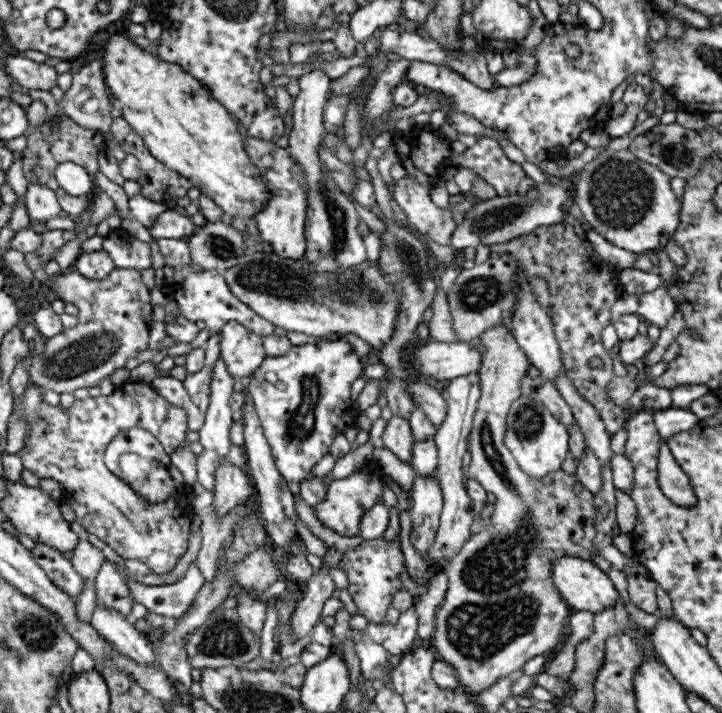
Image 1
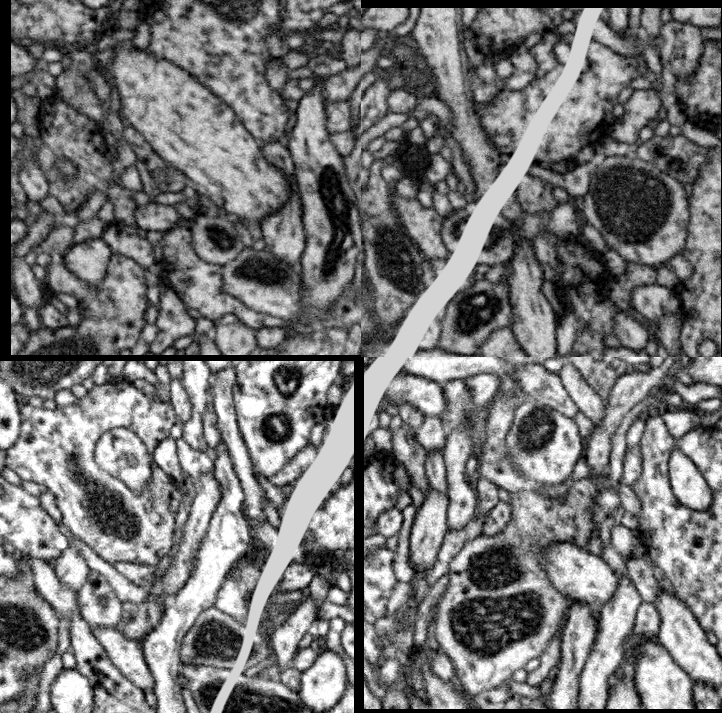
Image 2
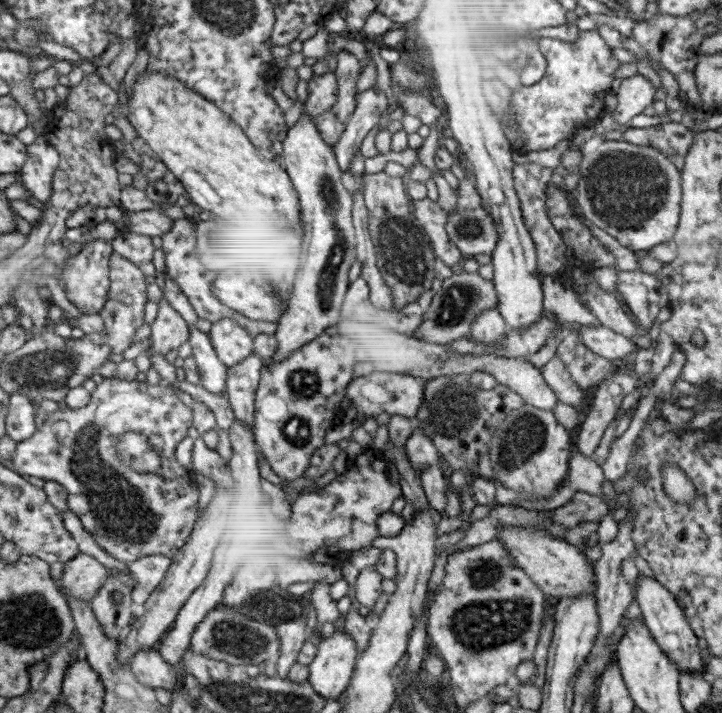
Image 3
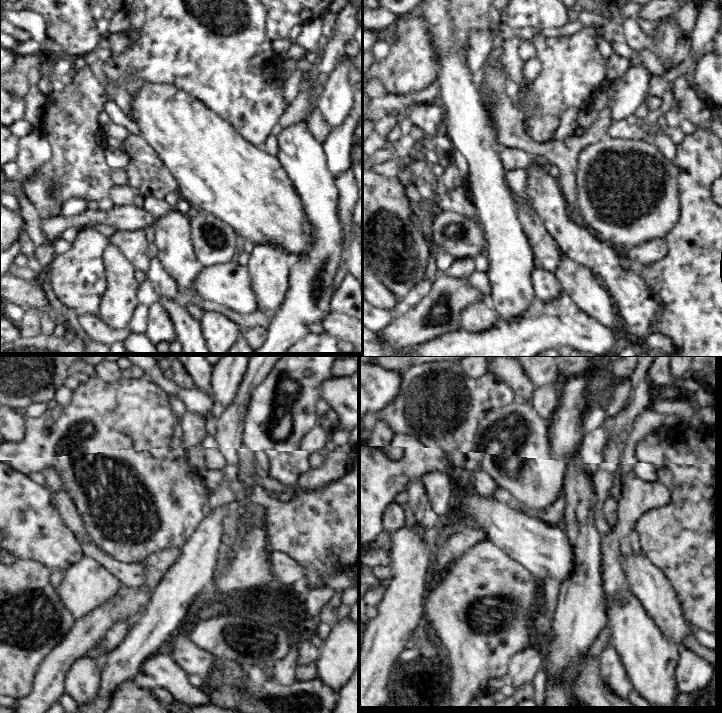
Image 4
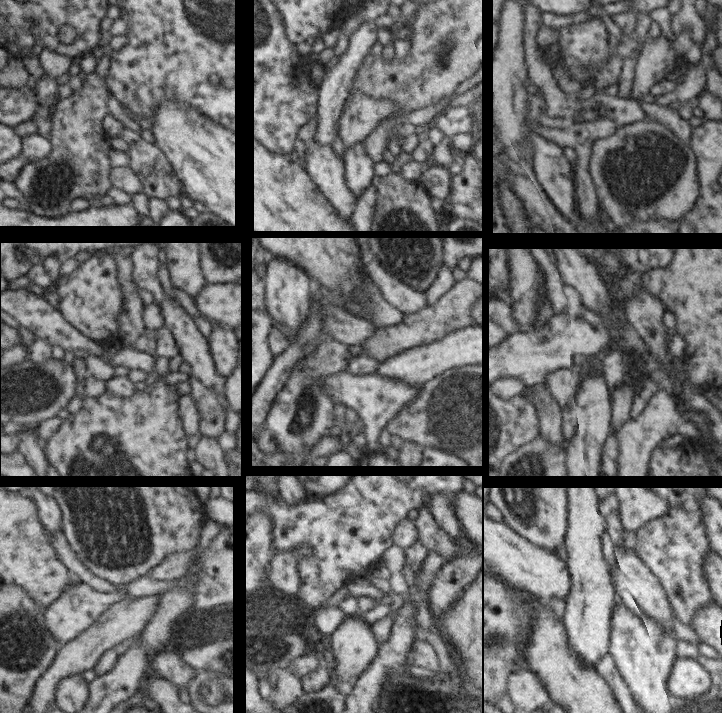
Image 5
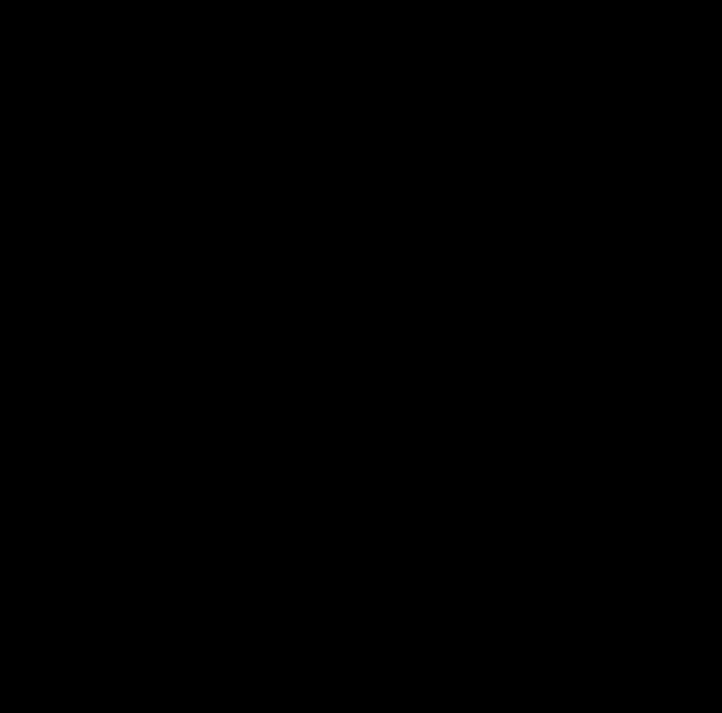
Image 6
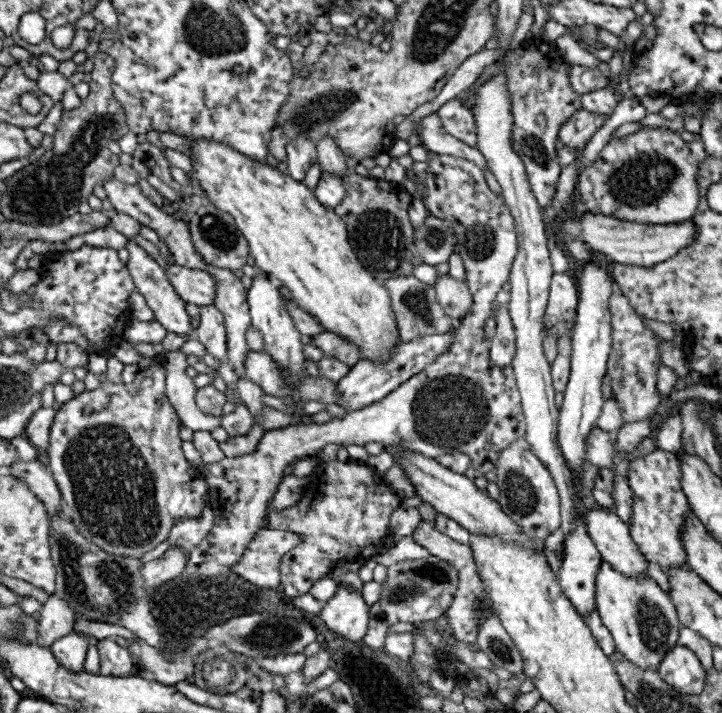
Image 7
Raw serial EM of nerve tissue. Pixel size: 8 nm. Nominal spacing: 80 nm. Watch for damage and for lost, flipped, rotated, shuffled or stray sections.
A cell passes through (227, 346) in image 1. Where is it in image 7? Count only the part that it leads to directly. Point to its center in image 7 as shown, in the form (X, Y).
(211, 331)

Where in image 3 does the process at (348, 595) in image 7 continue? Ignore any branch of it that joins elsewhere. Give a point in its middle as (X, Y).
(329, 674)

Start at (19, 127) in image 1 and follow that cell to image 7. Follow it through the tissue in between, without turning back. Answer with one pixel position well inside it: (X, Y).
(6, 106)

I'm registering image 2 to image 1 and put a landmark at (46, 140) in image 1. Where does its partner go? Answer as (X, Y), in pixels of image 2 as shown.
(38, 129)

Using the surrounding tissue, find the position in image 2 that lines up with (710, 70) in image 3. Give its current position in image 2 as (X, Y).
(716, 81)

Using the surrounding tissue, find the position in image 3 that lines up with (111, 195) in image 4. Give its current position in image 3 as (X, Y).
(118, 200)

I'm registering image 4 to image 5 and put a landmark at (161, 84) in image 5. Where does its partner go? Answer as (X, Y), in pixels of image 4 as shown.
(157, 82)

